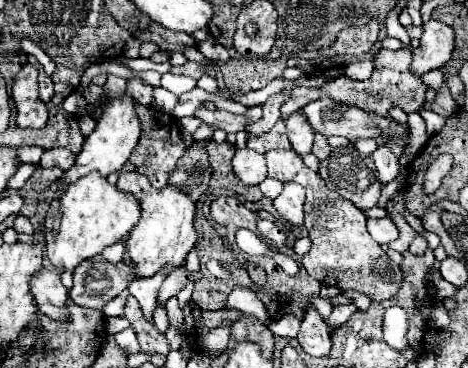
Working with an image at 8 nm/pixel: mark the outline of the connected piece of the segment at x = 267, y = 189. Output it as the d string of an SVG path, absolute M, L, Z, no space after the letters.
M267 178L263 184L259 184L259 188L261 188L263 196L267 196L267 198L275 200L275 198L281 194L281 188L283 188L283 184L279 184L279 182L275 182L275 180Z

